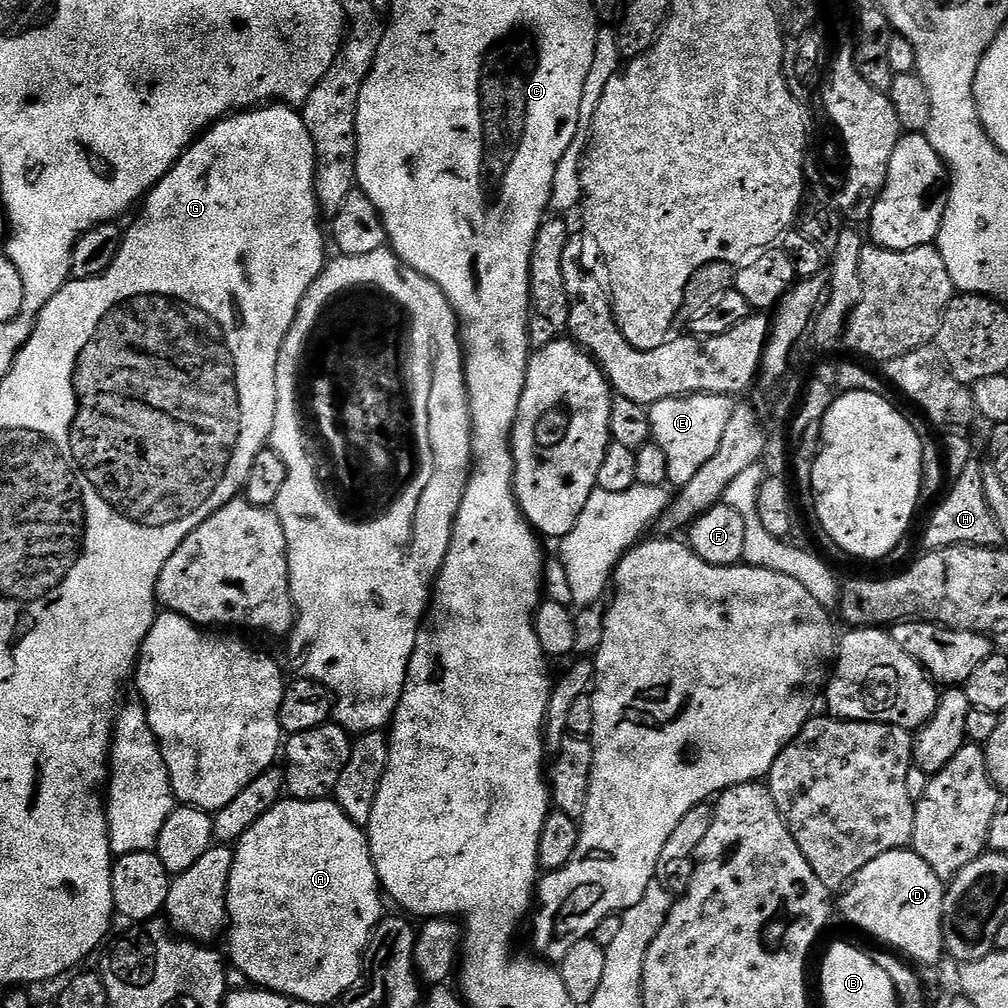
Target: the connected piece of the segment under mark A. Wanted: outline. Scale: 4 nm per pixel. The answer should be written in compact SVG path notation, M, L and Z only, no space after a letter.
M291 798L281 799L280 802L270 810L266 811L266 814L262 814L260 818L244 834L242 834L240 840L234 844L234 855L232 857L232 869L230 870L230 882L228 883L228 918L230 923L226 928L226 941L228 940L228 952L230 957L230 964L237 968L242 975L245 976L245 981L251 982L255 987L265 989L270 992L277 992L283 996L288 996L291 1000L297 1000L298 1002L306 1002L310 1006L316 1006L316 1004L332 1004L336 999L339 1001L341 998L347 997L348 993L352 991L360 982L360 973L362 971L362 965L364 963L364 953L368 951L368 941L372 939L372 932L380 925L382 917L385 915L385 910L382 904L381 898L382 889L380 887L380 879L376 873L376 867L372 861L372 851L368 845L368 838L365 829L359 828L354 822L350 822L350 818L346 818L346 814L331 800L293 800Z

